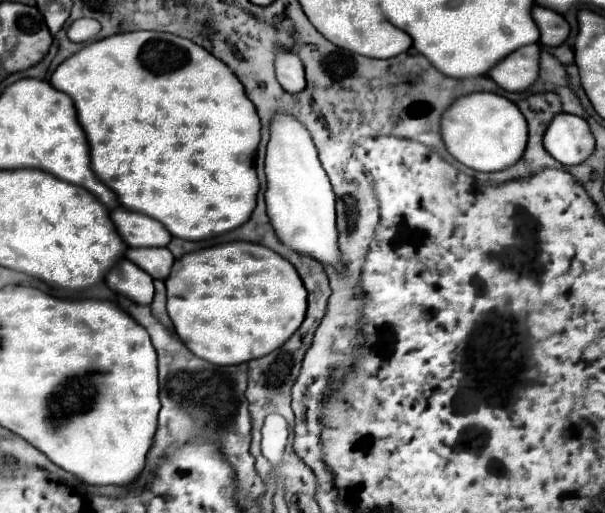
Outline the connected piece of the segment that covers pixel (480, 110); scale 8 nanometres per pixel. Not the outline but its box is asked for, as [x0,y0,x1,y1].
[441,93,527,173]

